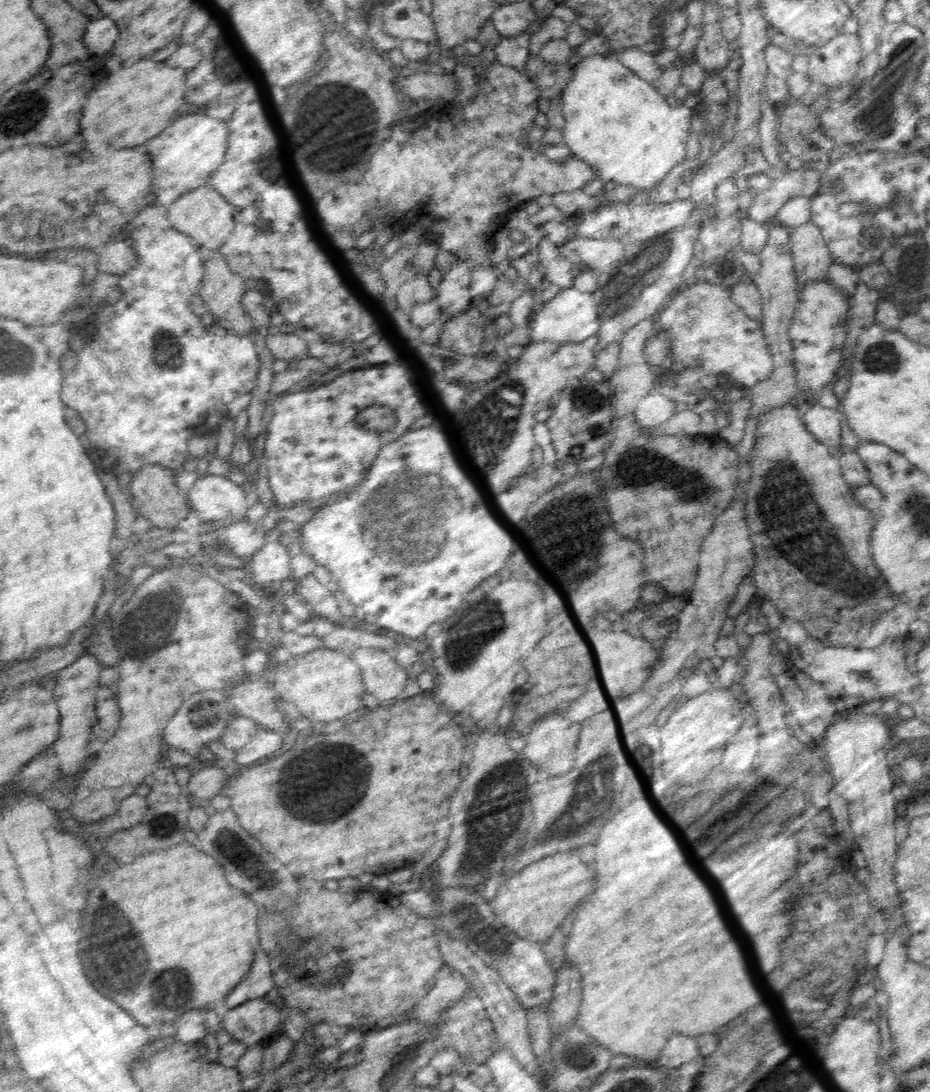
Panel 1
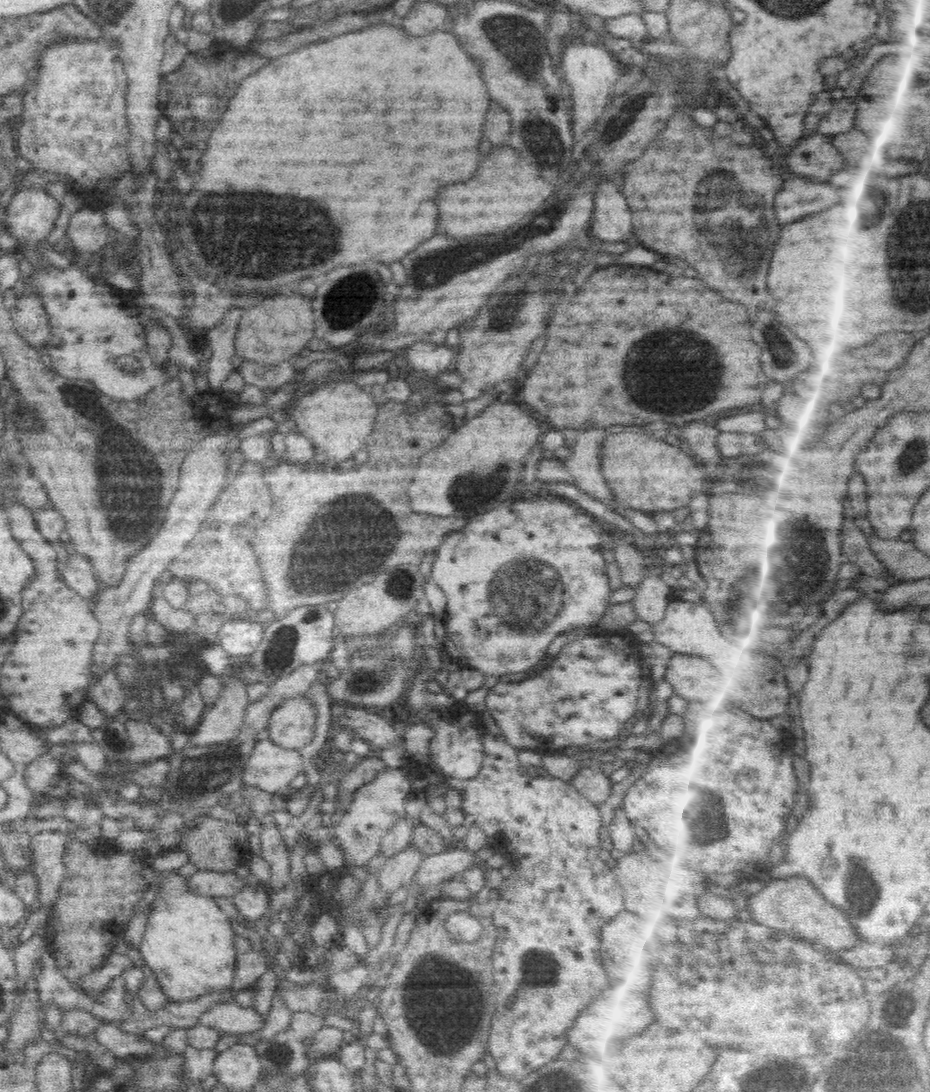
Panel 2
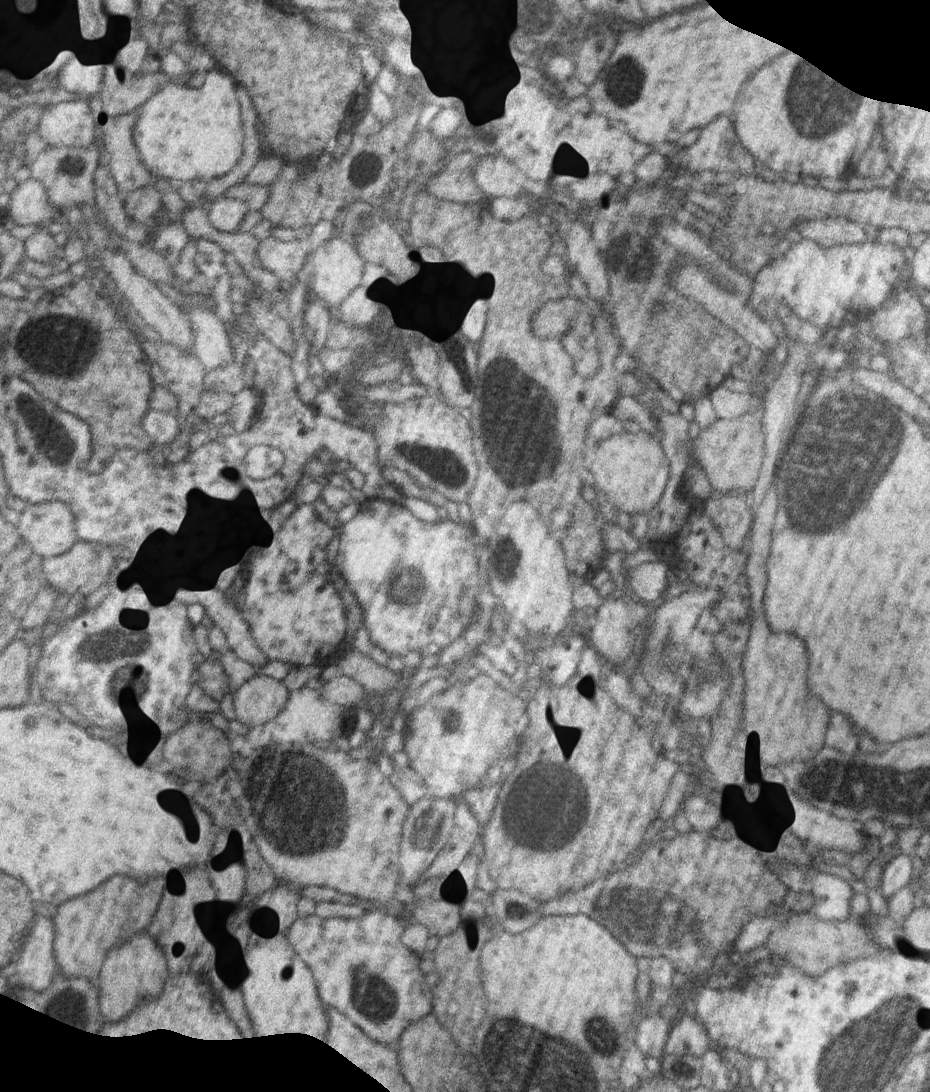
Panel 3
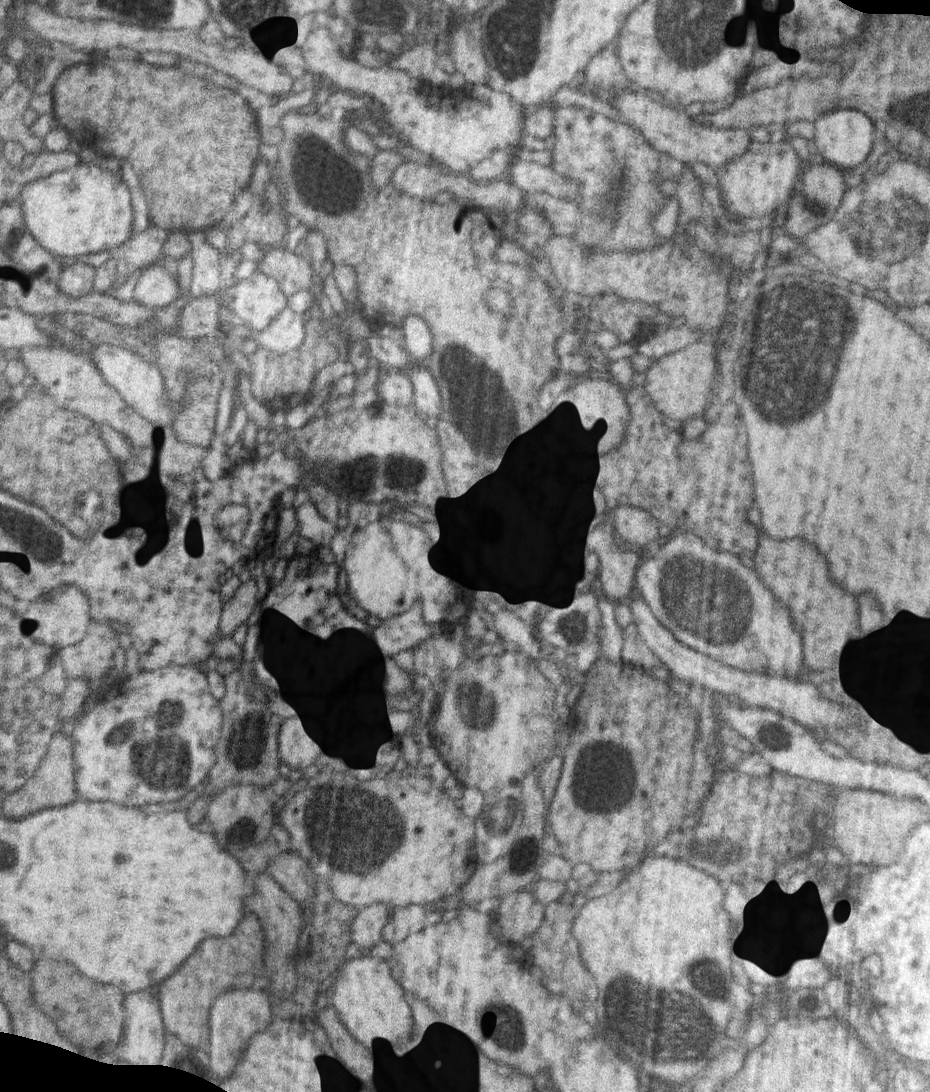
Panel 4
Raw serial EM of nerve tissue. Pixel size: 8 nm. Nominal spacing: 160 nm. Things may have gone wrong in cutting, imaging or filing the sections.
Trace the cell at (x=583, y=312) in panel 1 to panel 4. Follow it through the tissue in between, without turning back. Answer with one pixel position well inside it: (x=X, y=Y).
(x=255, y=300)

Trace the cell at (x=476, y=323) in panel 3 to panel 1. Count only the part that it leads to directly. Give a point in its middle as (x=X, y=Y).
(x=653, y=410)

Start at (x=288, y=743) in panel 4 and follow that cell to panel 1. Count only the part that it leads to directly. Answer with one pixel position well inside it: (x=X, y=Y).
(x=216, y=498)

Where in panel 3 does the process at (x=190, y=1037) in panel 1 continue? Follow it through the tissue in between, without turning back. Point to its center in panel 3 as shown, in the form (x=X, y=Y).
(x=650, y=1035)

